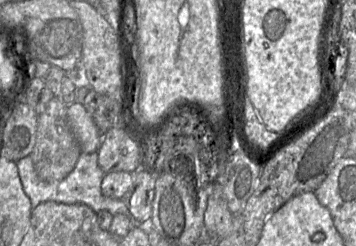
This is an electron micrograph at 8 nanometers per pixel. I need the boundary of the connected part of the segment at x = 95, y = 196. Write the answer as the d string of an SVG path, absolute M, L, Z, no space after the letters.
M81 152L74 169L67 177L57 182L42 180L35 172L30 155L16 161L16 165L24 192L30 198L32 209L45 201L54 201L63 204L85 204L96 213L106 210L112 215L125 214L131 218L132 227L139 225L122 199L113 199L102 194L101 184L105 173L98 164L98 152L90 154Z

